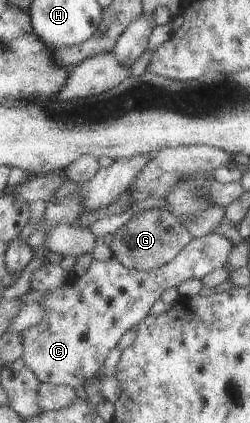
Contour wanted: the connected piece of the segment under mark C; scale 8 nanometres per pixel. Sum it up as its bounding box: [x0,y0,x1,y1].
[21,234,234,388]

